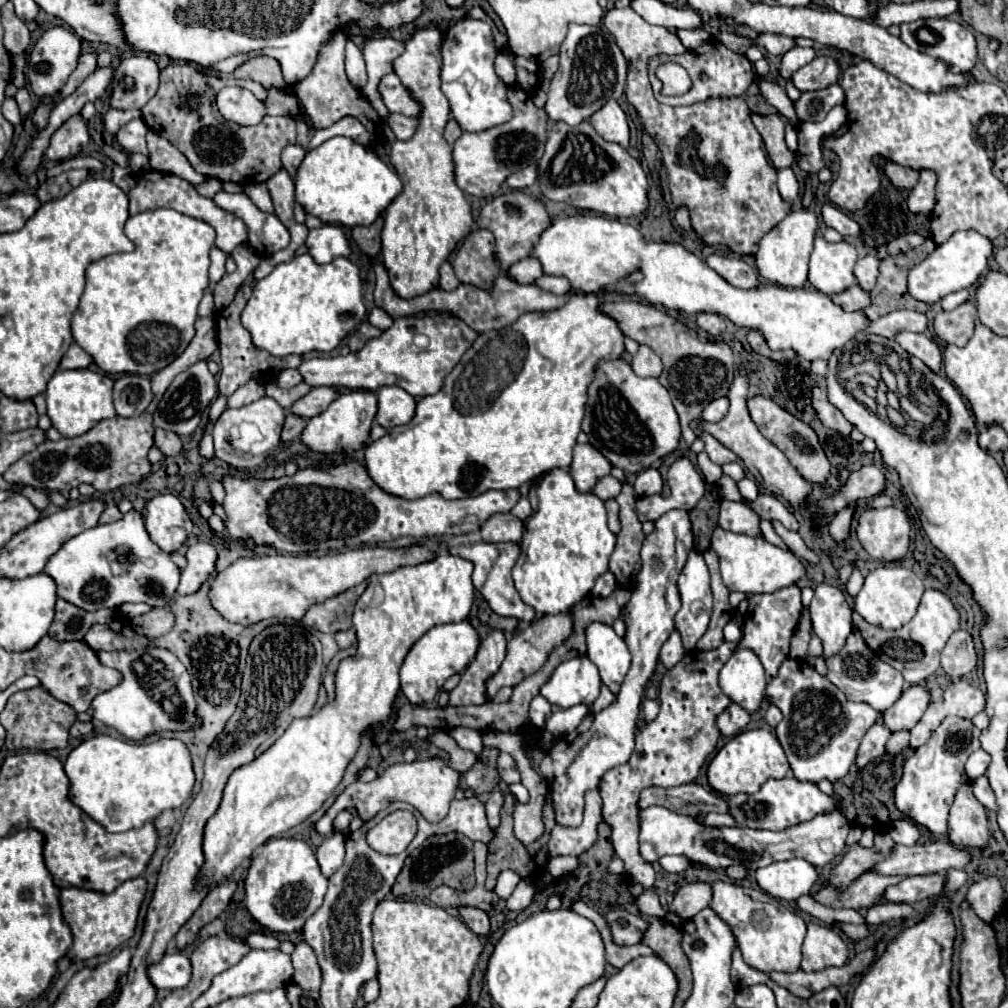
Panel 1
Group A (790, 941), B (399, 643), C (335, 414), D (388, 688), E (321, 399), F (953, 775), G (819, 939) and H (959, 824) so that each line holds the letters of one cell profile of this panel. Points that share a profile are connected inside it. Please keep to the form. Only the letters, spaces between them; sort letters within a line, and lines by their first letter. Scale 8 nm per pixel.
A
B D
C
E
F
G
H

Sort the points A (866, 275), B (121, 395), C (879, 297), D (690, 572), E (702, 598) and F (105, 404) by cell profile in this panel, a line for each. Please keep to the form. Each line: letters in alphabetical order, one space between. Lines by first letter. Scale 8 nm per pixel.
A
B
C
D E
F

